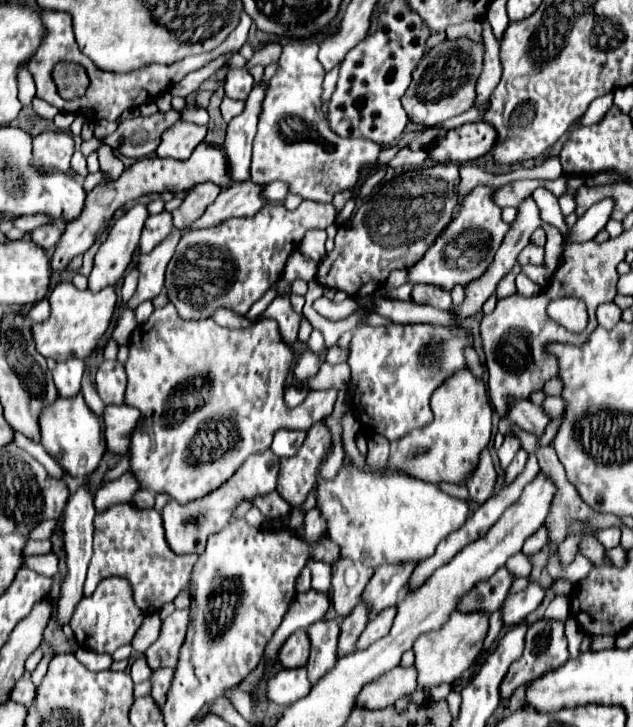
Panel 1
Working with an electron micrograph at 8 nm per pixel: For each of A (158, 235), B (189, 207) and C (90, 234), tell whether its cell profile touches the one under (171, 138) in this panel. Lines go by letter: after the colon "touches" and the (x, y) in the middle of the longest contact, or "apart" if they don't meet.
A: apart
B: apart
C: touches (180, 159)

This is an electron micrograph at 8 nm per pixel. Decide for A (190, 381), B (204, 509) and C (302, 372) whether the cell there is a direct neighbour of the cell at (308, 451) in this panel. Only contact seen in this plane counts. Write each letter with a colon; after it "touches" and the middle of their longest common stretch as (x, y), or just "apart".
A: touches (314, 424)
B: touches (278, 473)
C: apart

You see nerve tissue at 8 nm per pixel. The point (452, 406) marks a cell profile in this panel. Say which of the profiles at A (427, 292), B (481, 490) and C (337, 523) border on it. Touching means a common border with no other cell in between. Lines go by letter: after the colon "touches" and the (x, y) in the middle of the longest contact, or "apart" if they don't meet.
A: apart
B: touches (475, 464)
C: touches (413, 474)

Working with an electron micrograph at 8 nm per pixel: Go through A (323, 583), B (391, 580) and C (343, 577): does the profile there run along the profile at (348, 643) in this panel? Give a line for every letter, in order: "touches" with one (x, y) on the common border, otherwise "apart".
A: apart
B: touches (369, 605)
C: touches (352, 610)

